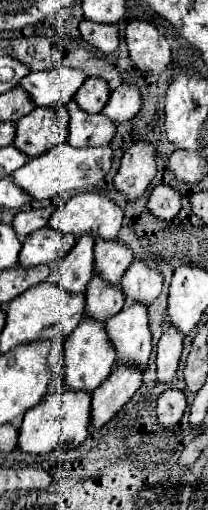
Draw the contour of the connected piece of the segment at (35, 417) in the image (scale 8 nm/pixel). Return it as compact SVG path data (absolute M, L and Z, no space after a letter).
M62 390L48 394L40 404L24 414L24 422L18 428L18 450L24 454L48 454L64 444L70 450L80 446L86 440L90 428L90 400L92 396L86 392L78 394L72 390Z

